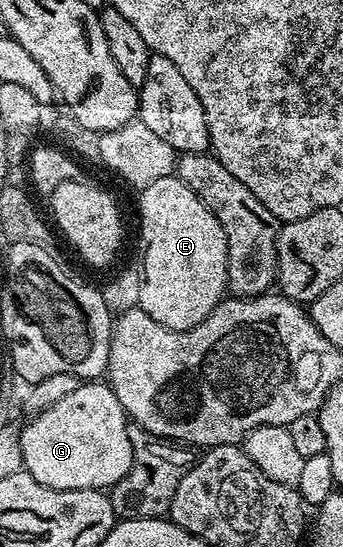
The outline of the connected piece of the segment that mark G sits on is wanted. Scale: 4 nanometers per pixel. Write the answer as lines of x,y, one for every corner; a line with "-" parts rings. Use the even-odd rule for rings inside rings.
83,381
69,397
57,401
49,409
38,412
27,424
22,424
19,436
21,437
21,453
23,465
28,473
38,483
53,489
72,491
73,489
89,489
98,491
115,486
125,473
129,473
133,461
133,449
129,441
127,428
129,420
123,411
123,406
111,392
110,386
103,381

